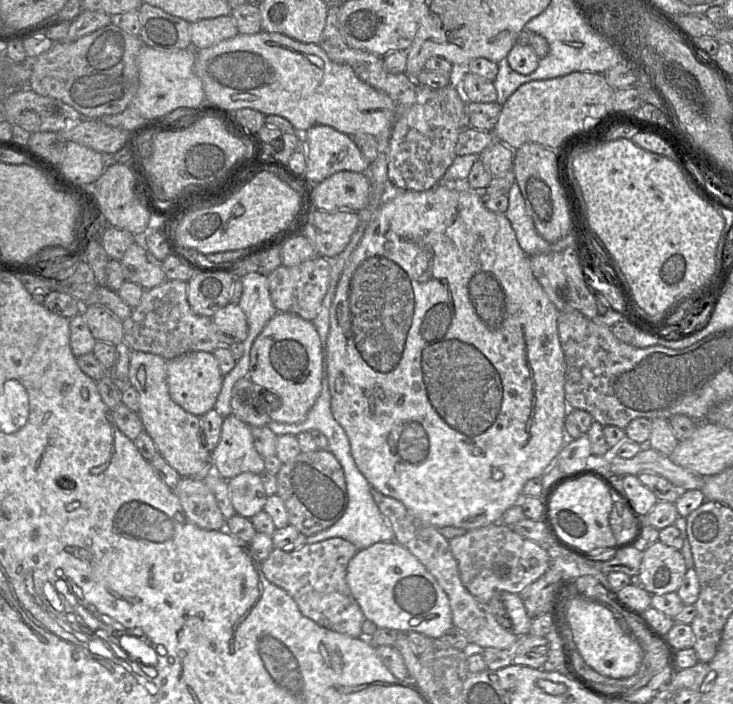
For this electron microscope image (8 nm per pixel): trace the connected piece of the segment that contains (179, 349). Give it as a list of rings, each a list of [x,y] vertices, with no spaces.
[[[166,280],[151,289],[144,289],[139,304],[132,309],[124,325],[123,341],[131,350],[159,355],[171,360],[195,351],[213,352],[219,347],[218,332],[212,317],[197,315],[187,300],[187,282]]]

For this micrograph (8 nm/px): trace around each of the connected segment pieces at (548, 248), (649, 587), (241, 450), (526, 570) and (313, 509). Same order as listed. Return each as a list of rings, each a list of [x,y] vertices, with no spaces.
[[[514,182],[508,193],[508,209],[505,216],[515,232],[519,246],[529,255],[552,252],[554,243],[547,242],[536,230],[532,218],[528,214],[519,185]]]
[[[657,540],[644,545],[638,575],[644,588],[651,594],[663,595],[677,592],[687,571],[680,550]]]
[[[234,415],[224,417],[221,437],[217,447],[211,452],[213,472],[229,480],[243,472],[259,475],[265,471],[264,458],[256,451],[251,433],[251,426]]]
[[[500,522],[471,529],[449,540],[465,588],[480,602],[488,603],[497,591],[520,594],[548,569],[550,556],[538,543],[516,533]]]
[[[327,449],[301,452],[291,461],[282,464],[277,473],[277,495],[282,499],[288,524],[306,537],[326,530],[335,524],[347,507],[347,490],[343,469]]]

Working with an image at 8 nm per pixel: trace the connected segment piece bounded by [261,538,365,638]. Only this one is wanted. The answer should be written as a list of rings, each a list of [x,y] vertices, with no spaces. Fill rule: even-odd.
[[[329,538],[314,544],[304,544],[295,550],[274,547],[269,556],[261,562],[261,570],[269,582],[282,588],[294,599],[304,616],[330,630],[361,638],[361,626],[365,617],[346,582],[348,563],[357,551],[358,548],[342,538]]]

